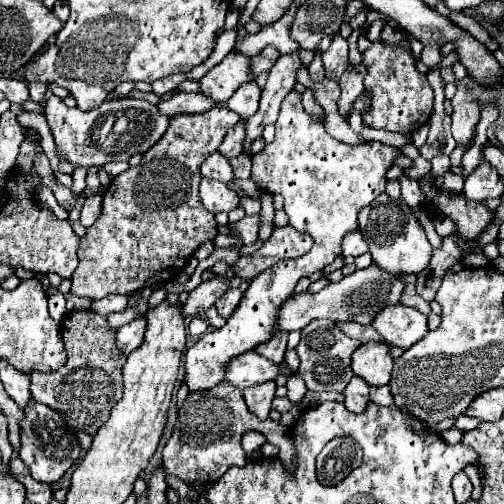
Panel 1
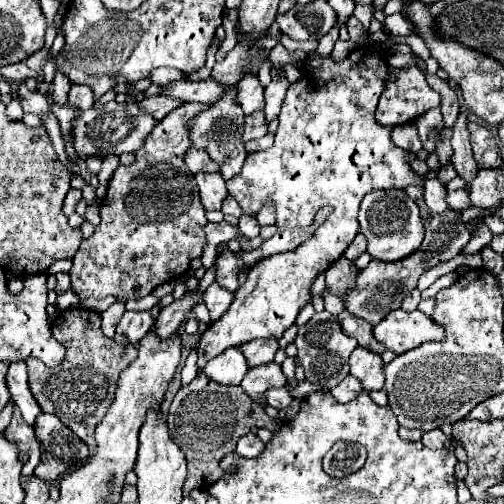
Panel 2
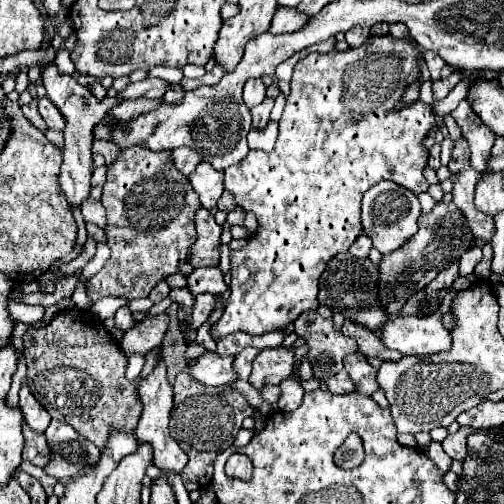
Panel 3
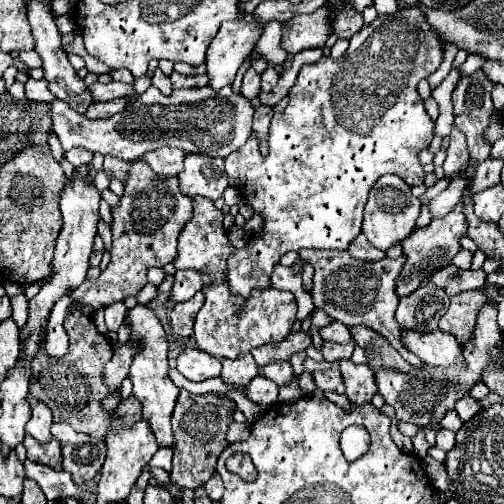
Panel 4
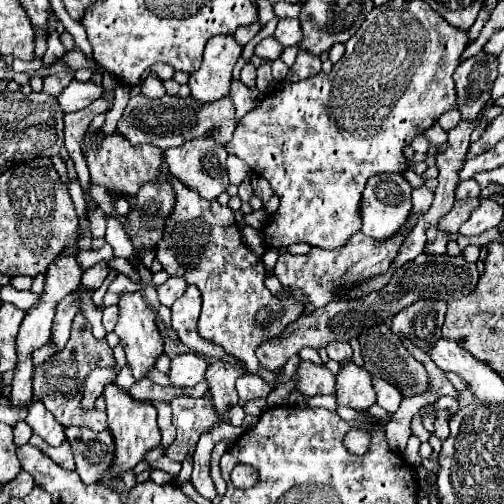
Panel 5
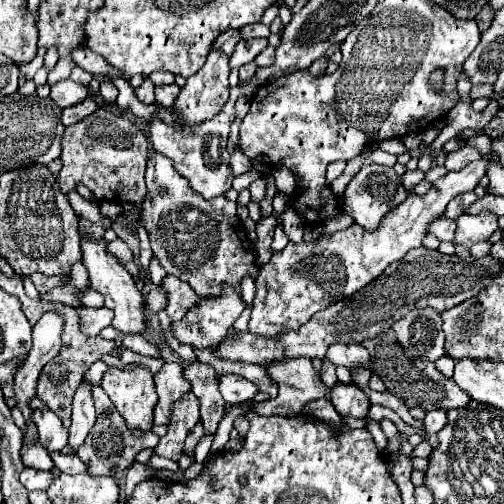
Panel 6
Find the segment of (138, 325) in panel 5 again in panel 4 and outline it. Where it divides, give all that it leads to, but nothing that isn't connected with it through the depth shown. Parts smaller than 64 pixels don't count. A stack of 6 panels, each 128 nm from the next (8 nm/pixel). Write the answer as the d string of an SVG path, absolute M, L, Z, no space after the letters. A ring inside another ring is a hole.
M138 304L136 308L128 310L126 318L128 318L130 328L132 328L130 340L142 342L142 350L134 356L132 366L130 366L130 374L128 374L132 378L132 384L134 384L134 396L142 402L142 420L146 420L150 424L150 430L154 432L158 446L174 448L170 416L172 416L172 408L176 404L176 396L178 396L180 388L168 376L170 368L168 368L168 360L166 360L166 352L168 352L166 332L164 332L160 320L156 318L156 314L148 306Z

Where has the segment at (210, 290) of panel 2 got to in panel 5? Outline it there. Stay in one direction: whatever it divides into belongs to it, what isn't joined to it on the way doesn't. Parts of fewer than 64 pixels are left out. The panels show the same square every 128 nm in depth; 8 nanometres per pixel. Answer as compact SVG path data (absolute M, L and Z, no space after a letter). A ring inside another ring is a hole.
M190 286L184 292L184 296L180 296L172 304L172 328L176 330L180 342L186 344L188 348L196 350L198 354L204 354L208 360L224 360L224 362L236 364L238 360L234 360L232 356L226 356L218 346L214 346L198 336L196 322L198 322L198 314L201 312L201 305L201 293L198 292L196 286Z

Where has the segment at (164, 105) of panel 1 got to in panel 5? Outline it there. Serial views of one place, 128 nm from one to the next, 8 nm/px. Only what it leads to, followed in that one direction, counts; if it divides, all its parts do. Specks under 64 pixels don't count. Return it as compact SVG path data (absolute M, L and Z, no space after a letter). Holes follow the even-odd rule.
M98 98L96 102L92 102L88 108L82 108L78 112L70 112L70 114L64 114L64 146L76 166L76 172L78 172L78 180L82 184L84 190L88 190L88 182L90 182L90 174L88 174L88 166L86 166L86 160L84 160L84 154L82 154L82 138L86 134L86 128L90 126L92 118L96 114L106 114L108 110L112 108L110 100L106 98Z

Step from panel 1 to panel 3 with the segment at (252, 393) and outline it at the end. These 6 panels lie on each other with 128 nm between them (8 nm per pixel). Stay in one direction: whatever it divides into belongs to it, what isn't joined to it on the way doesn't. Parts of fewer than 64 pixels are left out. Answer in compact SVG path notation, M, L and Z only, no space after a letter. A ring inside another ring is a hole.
M274 348L262 350L253 361L252 374L248 382L260 390L266 384L280 384L294 370L294 348Z

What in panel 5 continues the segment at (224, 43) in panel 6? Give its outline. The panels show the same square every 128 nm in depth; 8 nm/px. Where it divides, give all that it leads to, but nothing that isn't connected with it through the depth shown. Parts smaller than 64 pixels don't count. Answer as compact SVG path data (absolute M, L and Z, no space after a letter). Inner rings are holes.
M254 22L254 24L250 24L250 26L238 28L238 30L234 32L234 38L244 46L244 44L246 44L248 40L252 40L260 30L262 30L262 24L260 24L260 22Z

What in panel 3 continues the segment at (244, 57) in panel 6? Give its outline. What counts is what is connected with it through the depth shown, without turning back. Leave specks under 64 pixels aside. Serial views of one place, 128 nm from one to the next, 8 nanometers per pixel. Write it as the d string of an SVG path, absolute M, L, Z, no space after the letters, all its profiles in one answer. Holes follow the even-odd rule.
M278 8L270 26L272 34L284 34L284 32L296 32L304 24L308 24L310 16L298 12L298 8Z

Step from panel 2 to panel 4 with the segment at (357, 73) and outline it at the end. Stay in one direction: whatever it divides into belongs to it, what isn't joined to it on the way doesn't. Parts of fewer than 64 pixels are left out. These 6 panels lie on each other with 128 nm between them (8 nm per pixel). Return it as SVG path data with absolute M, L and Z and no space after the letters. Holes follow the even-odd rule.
M400 8L400 12L392 18L378 16L376 22L364 26L358 36L352 36L346 52L348 60L322 56L316 64L308 64L300 70L294 86L290 88L290 102L286 110L272 118L268 156L260 154L258 140L252 134L240 150L232 152L224 160L228 186L240 190L254 212L264 218L262 230L254 234L244 248L234 250L234 254L228 258L228 284L234 296L248 298L252 290L270 288L272 270L286 252L300 252L304 248L346 250L348 244L360 234L368 190L380 176L396 174L408 186L424 184L426 174L418 160L418 152L430 146L434 138L434 120L428 116L416 86L422 78L434 74L442 62L444 50L436 32L426 24L420 8ZM340 68L364 68L364 72L368 72L364 80L372 80L372 88L380 92L380 100L388 100L388 108L380 112L380 120L376 120L376 128L372 128L372 132L348 132L344 124L336 124L336 108L332 108L332 84L336 84L336 72L340 72Z

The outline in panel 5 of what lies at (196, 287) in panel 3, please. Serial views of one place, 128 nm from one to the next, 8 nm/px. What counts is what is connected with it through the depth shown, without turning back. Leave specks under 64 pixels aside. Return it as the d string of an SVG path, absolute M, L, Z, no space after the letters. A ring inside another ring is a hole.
M168 278L162 286L158 286L158 296L160 296L160 302L164 306L172 306L174 300L178 300L188 288L188 282L184 278Z

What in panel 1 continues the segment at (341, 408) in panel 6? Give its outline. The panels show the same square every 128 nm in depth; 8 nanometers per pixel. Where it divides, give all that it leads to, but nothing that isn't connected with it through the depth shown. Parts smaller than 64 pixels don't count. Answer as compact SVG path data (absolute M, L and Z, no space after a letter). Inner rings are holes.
M366 342L352 354L352 370L356 376L364 378L370 386L384 386L390 382L394 358L390 356L390 346L380 342Z

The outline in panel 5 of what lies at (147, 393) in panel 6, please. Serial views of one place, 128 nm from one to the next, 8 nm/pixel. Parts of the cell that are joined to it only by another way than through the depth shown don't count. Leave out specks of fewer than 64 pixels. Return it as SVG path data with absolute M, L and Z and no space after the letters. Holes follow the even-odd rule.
M108 384L104 390L106 398L106 416L108 416L108 430L112 432L116 450L110 468L112 478L120 478L124 472L132 470L144 456L160 444L160 430L156 424L156 408L150 402L136 404L120 386Z

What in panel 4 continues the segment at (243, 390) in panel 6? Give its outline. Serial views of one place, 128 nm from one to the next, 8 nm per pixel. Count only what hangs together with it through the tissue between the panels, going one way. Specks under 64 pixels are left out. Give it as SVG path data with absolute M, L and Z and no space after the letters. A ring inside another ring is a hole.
M256 376L250 384L248 384L248 398L252 402L256 402L260 408L268 408L276 402L278 398L278 386L264 378L264 376Z

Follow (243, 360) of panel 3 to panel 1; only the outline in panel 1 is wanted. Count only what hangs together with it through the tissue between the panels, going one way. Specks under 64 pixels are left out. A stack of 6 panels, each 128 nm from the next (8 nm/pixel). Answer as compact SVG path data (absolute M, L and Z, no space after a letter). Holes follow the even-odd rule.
M278 332L276 336L272 336L268 342L260 344L254 348L254 352L266 356L268 360L282 364L284 360L284 352L286 352L286 342L288 342L288 332Z

